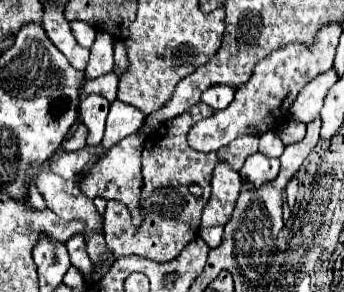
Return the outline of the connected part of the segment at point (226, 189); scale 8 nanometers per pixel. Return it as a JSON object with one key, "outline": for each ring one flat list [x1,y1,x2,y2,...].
{"outline":[[217,164,211,182,211,198,201,216,201,228,207,226,225,226,231,218,235,202,241,192,241,178,235,170,229,170,225,164]]}

